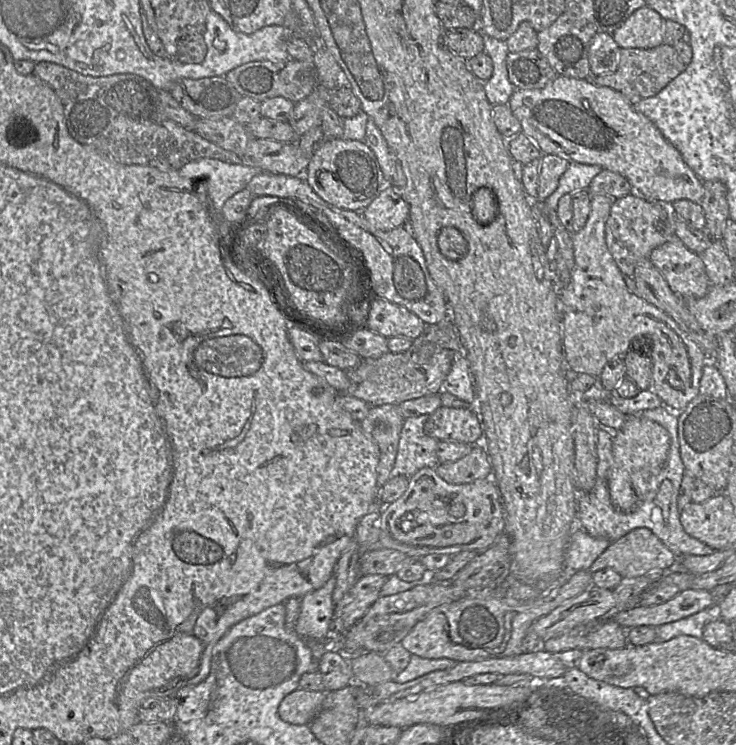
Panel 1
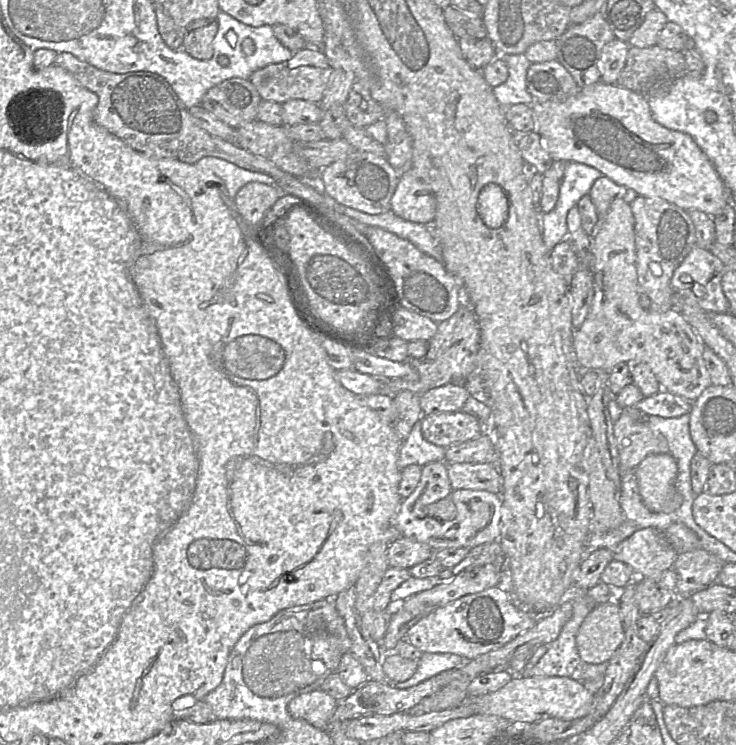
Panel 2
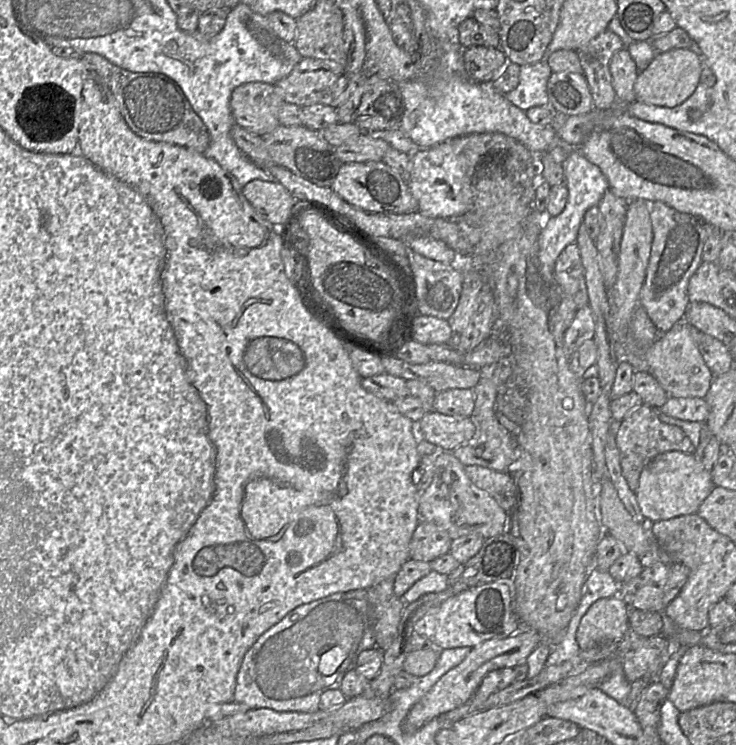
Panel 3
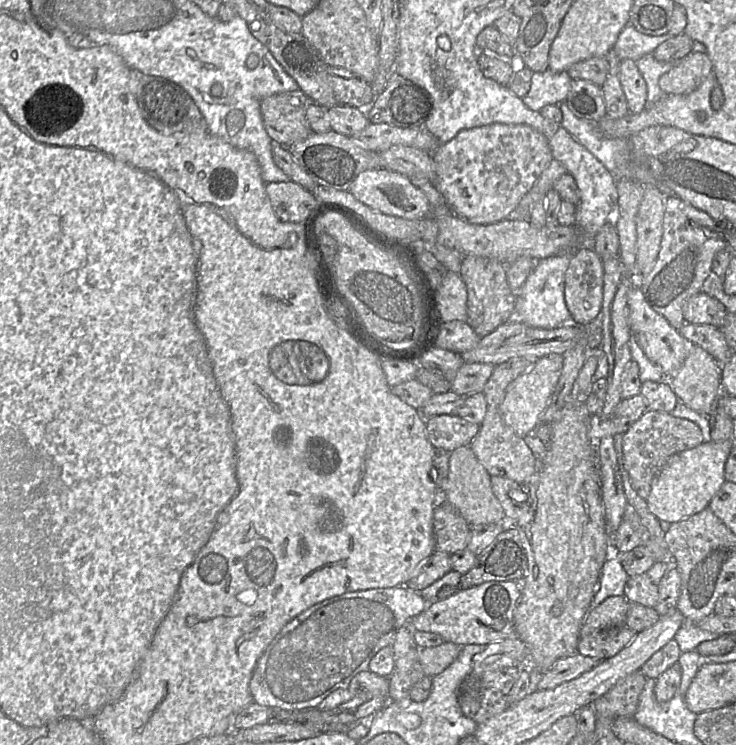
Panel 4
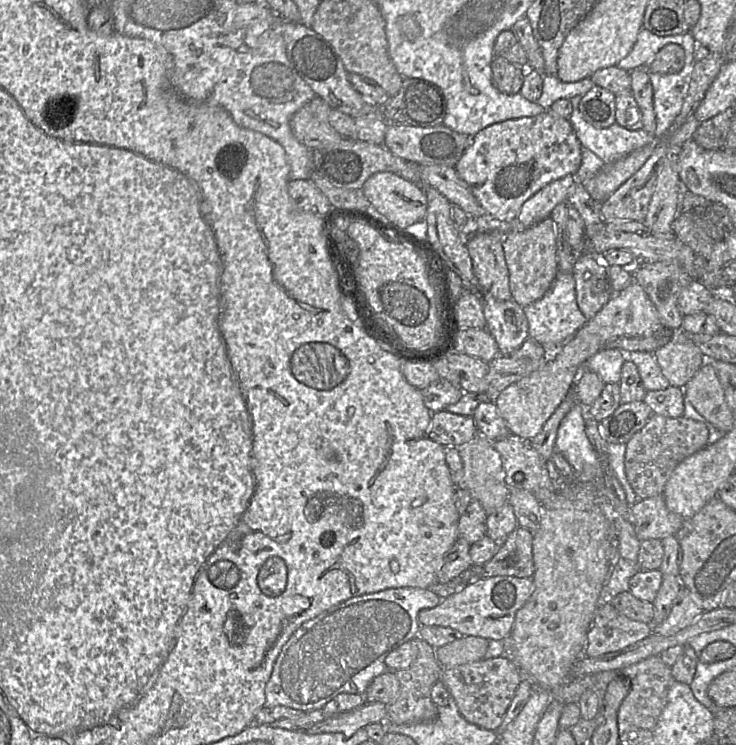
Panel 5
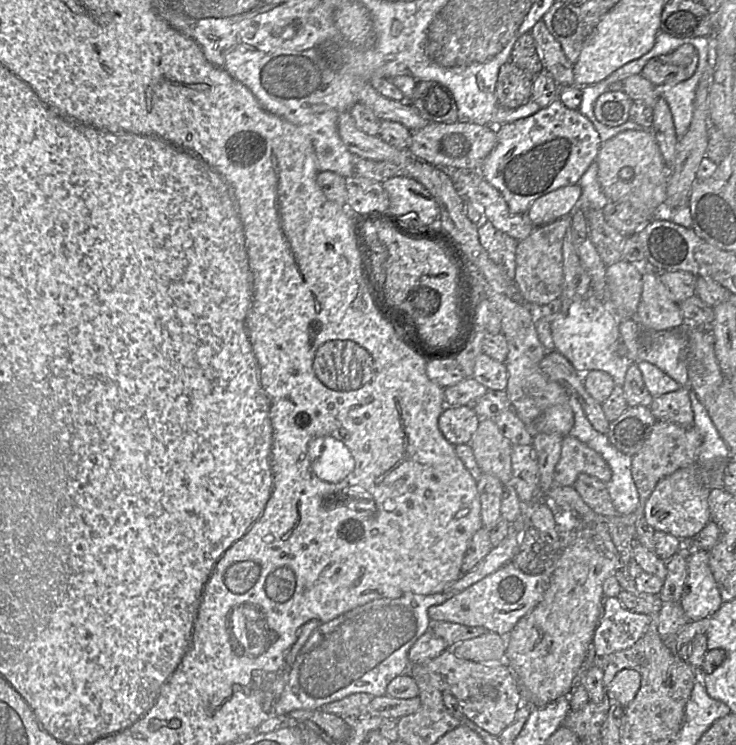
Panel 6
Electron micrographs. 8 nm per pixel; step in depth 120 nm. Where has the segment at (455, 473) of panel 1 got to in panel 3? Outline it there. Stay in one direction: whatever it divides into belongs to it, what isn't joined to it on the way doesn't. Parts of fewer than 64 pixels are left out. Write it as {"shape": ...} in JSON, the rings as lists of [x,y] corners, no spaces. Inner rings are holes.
{"shape":[[[478,465],[465,466],[470,480],[480,489],[485,490],[508,513],[518,501],[518,489],[513,478],[506,471],[496,471]]]}

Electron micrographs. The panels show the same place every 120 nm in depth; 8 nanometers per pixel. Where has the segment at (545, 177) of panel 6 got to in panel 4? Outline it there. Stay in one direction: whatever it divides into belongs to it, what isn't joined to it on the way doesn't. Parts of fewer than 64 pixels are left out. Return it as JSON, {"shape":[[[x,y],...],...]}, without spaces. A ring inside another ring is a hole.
{"shape":[[[502,123],[462,130],[429,154],[436,173],[435,187],[443,195],[448,208],[456,216],[473,224],[492,224],[506,219],[555,159],[542,133],[526,124]]]}

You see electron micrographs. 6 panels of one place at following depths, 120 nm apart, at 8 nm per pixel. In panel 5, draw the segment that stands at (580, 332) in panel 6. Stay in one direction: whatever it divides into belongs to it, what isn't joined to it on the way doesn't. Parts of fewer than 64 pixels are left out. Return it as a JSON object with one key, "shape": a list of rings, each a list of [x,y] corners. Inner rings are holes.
{"shape":[[[562,271],[541,299],[524,307],[524,313],[529,326],[529,338],[541,343],[549,352],[556,351],[588,322],[577,304],[572,273]],[[601,348],[583,364],[586,370],[595,372],[604,383],[619,383],[625,352],[617,348]]]}

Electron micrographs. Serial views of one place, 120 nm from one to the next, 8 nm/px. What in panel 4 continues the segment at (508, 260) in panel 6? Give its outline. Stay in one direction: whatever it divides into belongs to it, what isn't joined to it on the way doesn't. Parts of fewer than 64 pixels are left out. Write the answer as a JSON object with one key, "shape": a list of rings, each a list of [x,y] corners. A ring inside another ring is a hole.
{"shape":[[[465,256],[459,274],[467,289],[466,323],[480,338],[513,317],[516,297],[508,285],[506,266],[502,261],[495,258]]]}

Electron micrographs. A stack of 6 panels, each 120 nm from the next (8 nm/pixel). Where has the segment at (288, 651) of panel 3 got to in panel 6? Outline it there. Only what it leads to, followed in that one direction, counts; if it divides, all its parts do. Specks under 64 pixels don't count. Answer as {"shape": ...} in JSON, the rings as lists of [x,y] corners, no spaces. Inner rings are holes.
{"shape":[[[447,592],[428,595],[405,593],[395,599],[381,598],[358,606],[318,626],[297,654],[277,703],[276,714],[285,716],[297,709],[317,710],[325,704],[355,693],[367,693],[373,697],[385,696],[387,685],[395,677],[409,672],[411,667],[409,650],[430,626],[429,607],[440,605],[452,596]]]}

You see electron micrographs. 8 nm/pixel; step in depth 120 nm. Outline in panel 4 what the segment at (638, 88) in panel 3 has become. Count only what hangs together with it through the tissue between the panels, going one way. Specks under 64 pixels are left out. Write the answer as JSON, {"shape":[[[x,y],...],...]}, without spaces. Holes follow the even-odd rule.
{"shape":[[[691,51],[674,62],[672,68],[659,79],[665,95],[686,95],[694,91],[712,74],[713,66],[707,54]]]}

